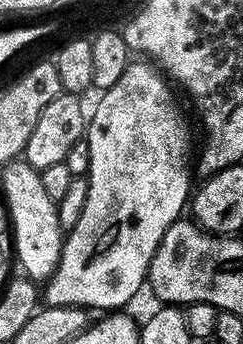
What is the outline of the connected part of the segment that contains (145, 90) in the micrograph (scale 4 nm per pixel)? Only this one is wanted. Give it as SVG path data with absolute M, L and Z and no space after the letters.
M130 61L127 63L126 68L123 69L123 75L119 77L119 81L112 85L111 88L107 88L100 92L99 97L101 100L97 103L97 108L92 108L91 114L87 119L87 138L89 140L89 148L91 149L91 161L89 162L89 173L88 173L88 181L89 188L87 189L87 205L83 205L83 214L79 217L79 221L75 221L75 225L73 227L68 228L67 234L64 236L63 242L61 244L61 257L59 259L59 265L55 269L55 273L48 279L48 281L44 284L43 287L43 299L48 306L51 307L84 307L86 309L92 309L94 307L97 310L97 313L113 313L118 309L125 309L129 302L132 301L133 298L136 297L137 294L140 293L141 287L146 286L147 276L149 273L149 266L151 265L151 257L155 257L155 249L159 249L159 241L163 241L163 233L167 233L167 229L169 226L173 224L177 219L182 218L184 209L186 210L187 204L191 199L191 186L189 187L189 171L191 175L191 168L195 163L195 143L193 147L193 135L189 132L189 123L185 120L185 115L181 112L181 107L177 104L177 99L173 96L174 88L171 86L170 80L166 78L164 74L152 62L149 61L140 61L141 63L136 63L136 61Z

